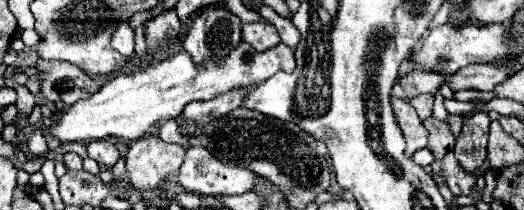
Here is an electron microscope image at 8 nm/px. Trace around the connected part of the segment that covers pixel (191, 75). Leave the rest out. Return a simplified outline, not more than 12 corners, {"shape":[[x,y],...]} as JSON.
{"shape":[[240,42],[118,74],[62,112],[60,142],[134,142],[194,100],[292,72],[294,50]]}

